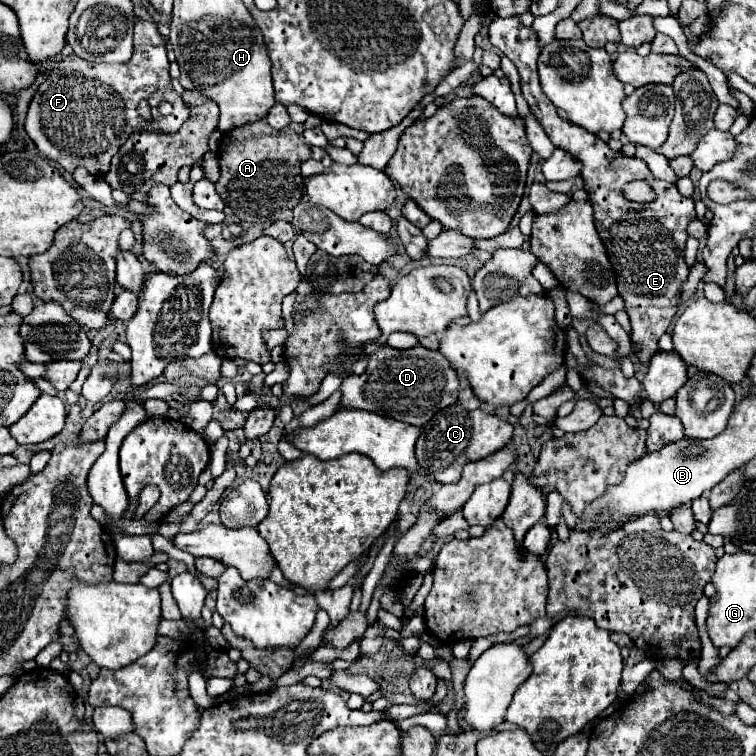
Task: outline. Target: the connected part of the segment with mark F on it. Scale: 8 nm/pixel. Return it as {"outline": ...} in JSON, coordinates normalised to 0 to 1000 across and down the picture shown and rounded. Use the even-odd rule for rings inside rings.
{"outline":[[[180,28],[177,33],[177,70],[167,83],[122,83],[114,78],[103,78],[101,70],[93,70],[82,78],[61,102],[61,107],[50,115],[48,126],[40,134],[37,152],[32,160],[32,171],[37,181],[45,187],[50,200],[71,213],[90,229],[98,229],[103,221],[111,221],[119,231],[138,231],[146,224],[146,210],[156,202],[161,189],[177,173],[209,173],[217,179],[230,179],[251,155],[251,142],[241,134],[241,128],[228,118],[225,110],[225,81],[220,75],[220,49],[209,41],[204,28]],[[214,134],[228,136],[230,147],[225,152],[212,152],[209,139]]]}

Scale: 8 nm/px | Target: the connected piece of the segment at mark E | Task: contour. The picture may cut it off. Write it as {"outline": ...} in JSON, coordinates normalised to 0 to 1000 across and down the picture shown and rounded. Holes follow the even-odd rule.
{"outline":[[[677,20],[675,25],[656,22],[648,30],[648,57],[685,89],[690,102],[690,126],[733,194],[746,197],[751,205],[762,208],[762,213],[770,216],[767,231],[772,237],[772,253],[778,255],[778,266],[786,274],[786,298],[802,327],[815,364],[817,390],[825,396],[828,414],[836,427],[836,451],[847,456],[844,475],[857,480],[870,464],[870,448],[884,438],[889,419],[897,411],[902,380],[910,369],[913,356],[905,345],[905,329],[910,313],[907,300],[913,292],[921,290],[918,263],[902,261],[892,242],[865,237],[849,210],[812,202],[823,194],[817,184],[807,184],[807,189],[802,192],[794,181],[770,173],[767,168],[759,168],[757,163],[738,155],[735,142],[728,136],[728,131],[722,131],[722,126],[717,126],[712,110],[712,46],[704,41],[704,36],[688,30],[688,20]],[[844,237],[862,245],[868,255],[865,266],[841,269],[825,261],[825,245]]]}

